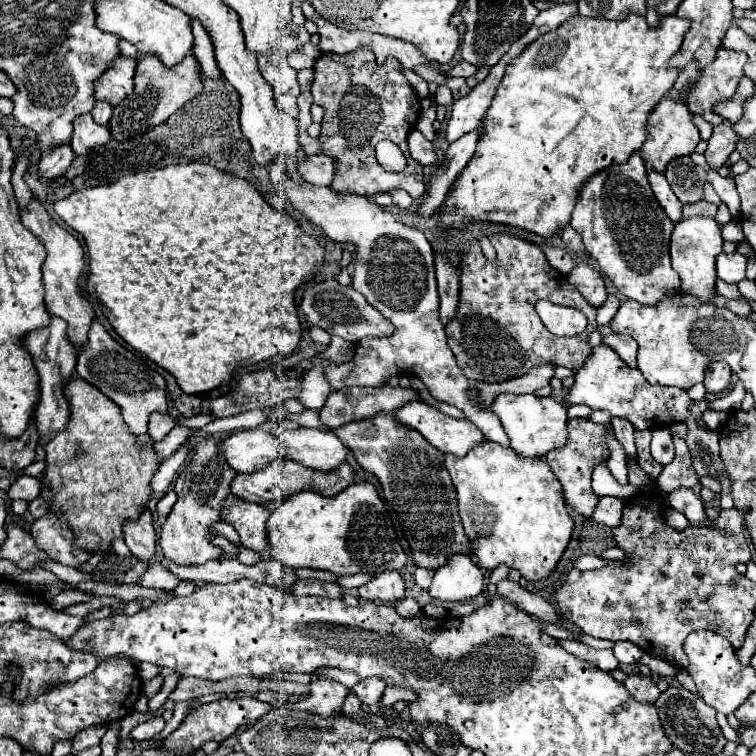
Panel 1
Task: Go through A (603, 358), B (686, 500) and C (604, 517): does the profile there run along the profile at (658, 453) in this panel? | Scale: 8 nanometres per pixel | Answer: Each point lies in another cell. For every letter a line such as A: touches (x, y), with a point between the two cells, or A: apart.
A: touches (660, 427)
B: apart
C: apart

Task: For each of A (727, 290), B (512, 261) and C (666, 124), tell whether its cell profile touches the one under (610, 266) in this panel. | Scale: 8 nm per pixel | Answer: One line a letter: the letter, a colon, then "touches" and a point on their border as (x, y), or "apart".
A: apart
B: apart
C: touches (643, 160)

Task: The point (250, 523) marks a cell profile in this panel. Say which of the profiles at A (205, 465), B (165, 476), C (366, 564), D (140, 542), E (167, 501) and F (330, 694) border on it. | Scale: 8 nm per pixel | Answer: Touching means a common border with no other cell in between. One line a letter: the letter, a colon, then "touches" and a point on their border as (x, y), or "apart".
A: touches (221, 507)
B: apart
C: touches (266, 531)
D: apart
E: apart
F: apart

